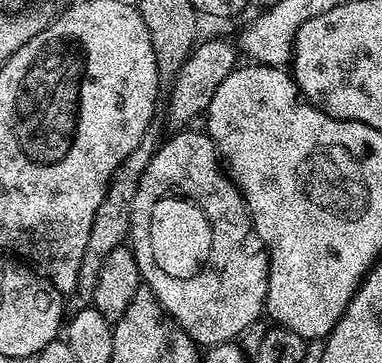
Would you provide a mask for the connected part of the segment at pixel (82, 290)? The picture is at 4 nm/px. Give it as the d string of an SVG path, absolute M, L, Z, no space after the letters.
M153 119L146 127L142 139L138 139L138 147L122 159L122 163L114 171L112 182L108 185L106 195L102 203L98 203L98 212L94 215L94 223L90 223L90 239L86 239L86 251L82 251L82 267L78 271L78 283L74 292L67 294L66 305L69 310L87 309L92 304L94 287L98 287L98 275L102 271L102 262L114 251L114 247L125 244L132 232L130 223L130 211L134 203L134 195L138 195L138 183L140 176L150 167L150 159L160 149L165 140L166 132L159 125L159 120Z

